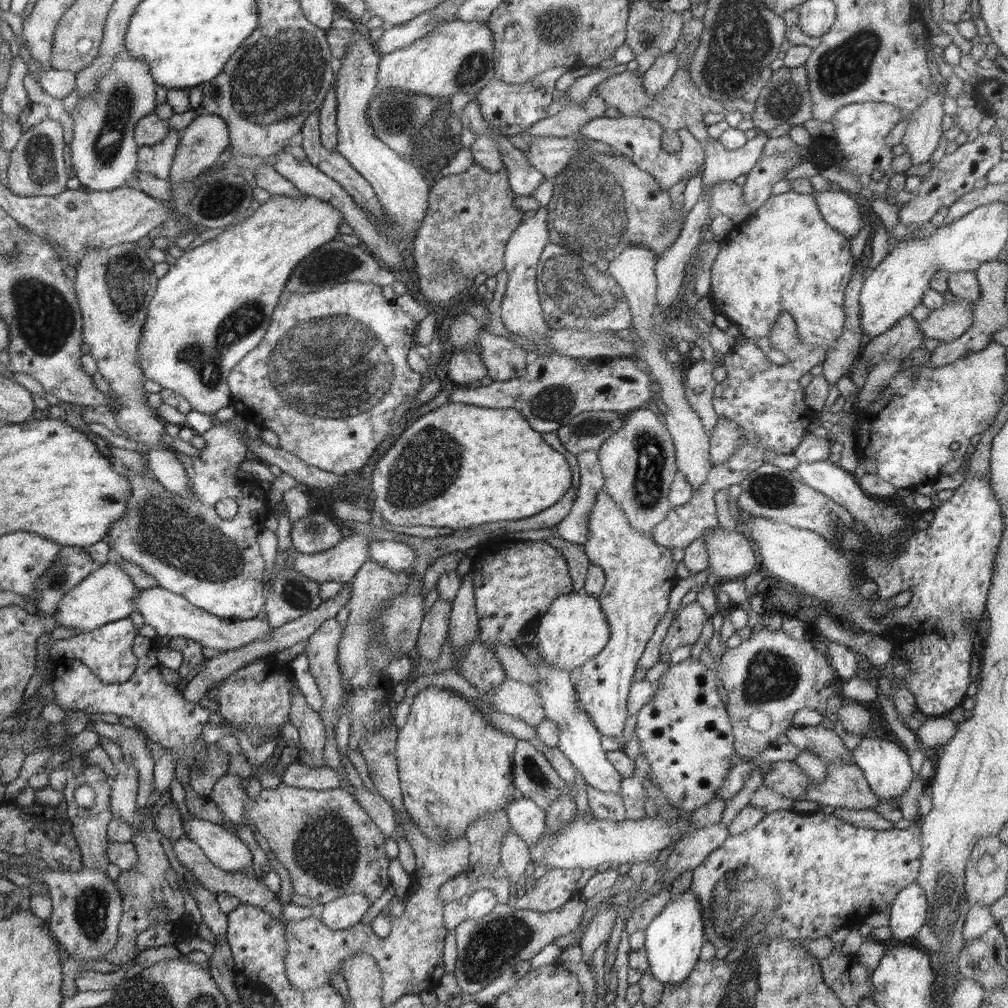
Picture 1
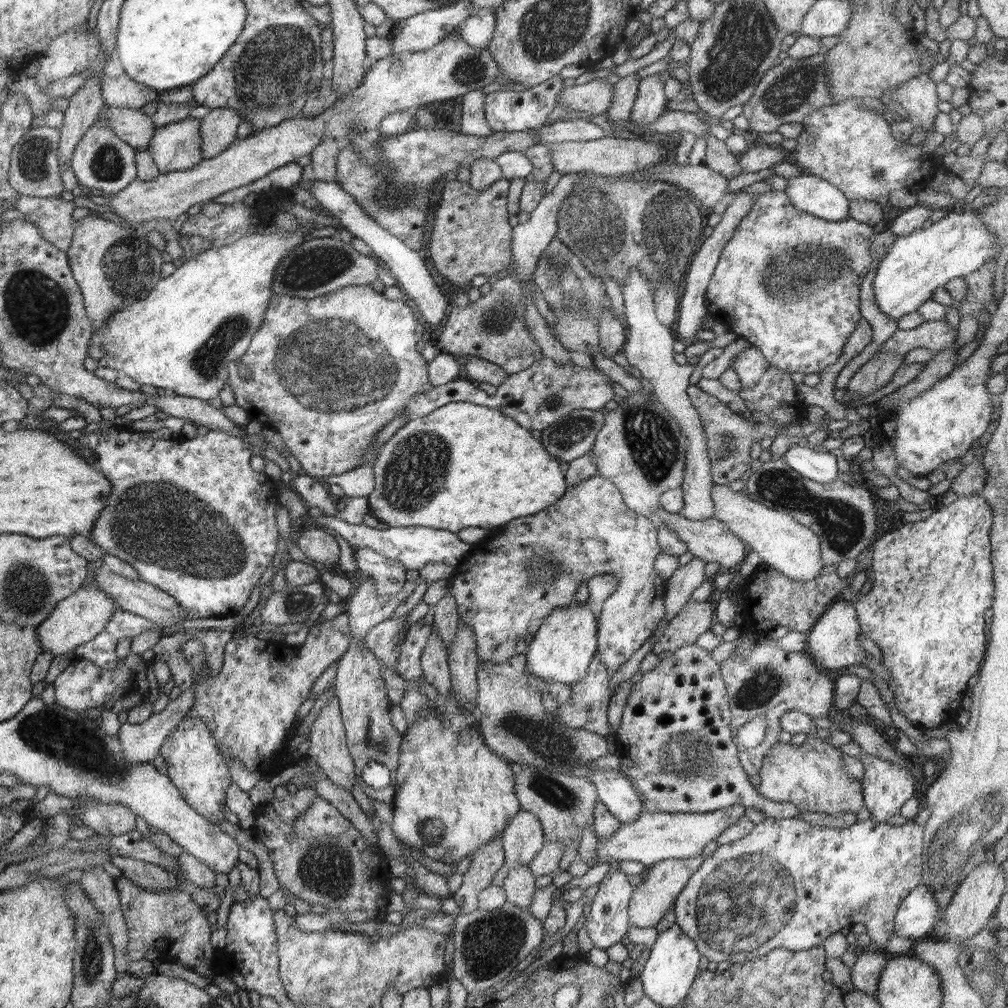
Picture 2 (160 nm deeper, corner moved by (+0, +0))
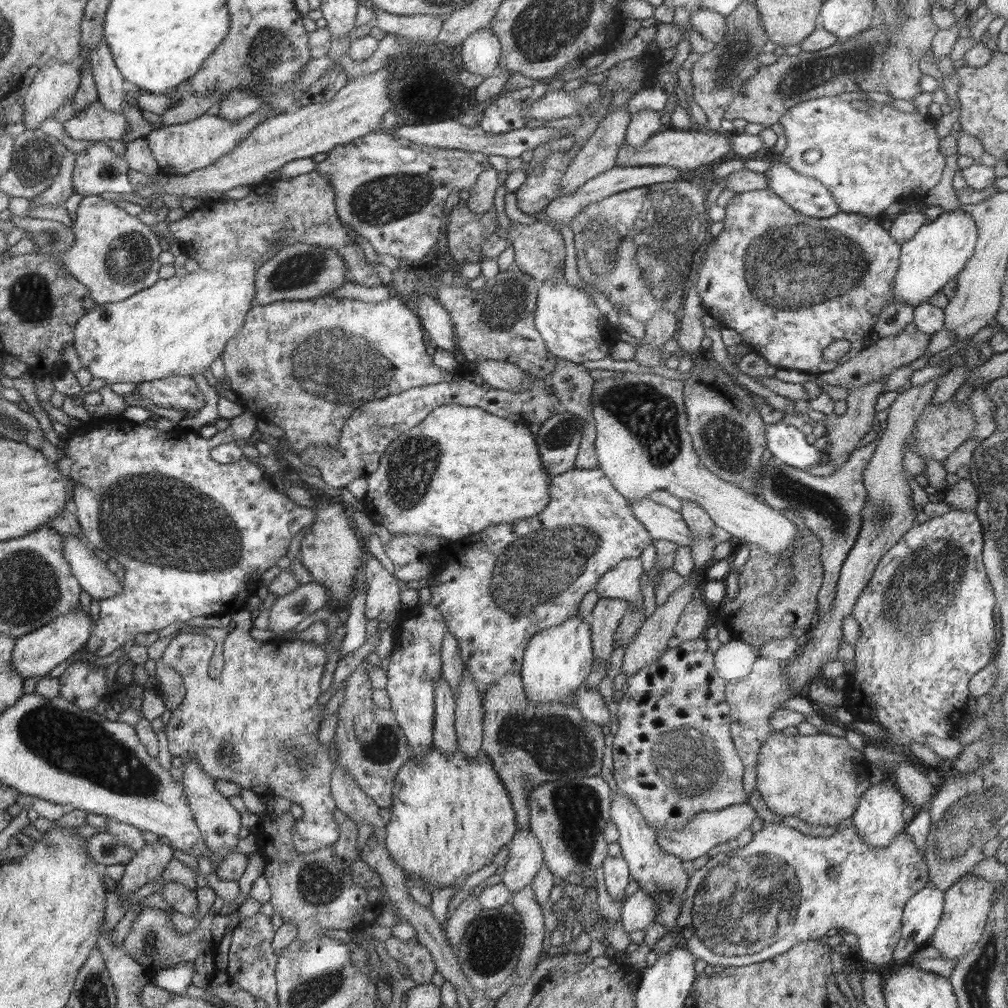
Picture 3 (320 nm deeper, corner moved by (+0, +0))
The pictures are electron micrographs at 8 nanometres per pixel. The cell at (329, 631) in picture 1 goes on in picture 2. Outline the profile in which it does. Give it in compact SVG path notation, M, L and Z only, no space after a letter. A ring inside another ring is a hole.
M333 696L325 705L325 708L320 711L311 726L308 735L311 743L306 757L316 762L317 766L323 770L323 773L336 786L341 786L344 790L352 791L353 784L357 780L356 764L346 744L347 740L340 712L340 703L338 703L336 696Z

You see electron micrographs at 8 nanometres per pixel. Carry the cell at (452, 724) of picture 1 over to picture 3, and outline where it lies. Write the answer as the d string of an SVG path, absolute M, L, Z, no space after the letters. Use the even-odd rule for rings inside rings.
M433 747L425 756L412 755L397 774L393 804L389 806L391 819L385 828L385 847L406 874L419 876L427 886L440 889L453 886L460 878L482 870L518 832L510 795L495 773L492 761L482 750L479 752L474 758L466 758L459 748L454 755L444 755Z

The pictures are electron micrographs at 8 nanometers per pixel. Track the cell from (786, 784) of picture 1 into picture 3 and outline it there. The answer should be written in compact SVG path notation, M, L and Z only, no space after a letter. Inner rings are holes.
M772 731L762 743L756 763L757 783L755 788L760 792L768 810L778 816L793 816L808 824L820 826L837 826L850 818L863 794L871 787L870 766L863 752L854 749L846 737L818 733L814 735L794 734L787 736L782 731Z

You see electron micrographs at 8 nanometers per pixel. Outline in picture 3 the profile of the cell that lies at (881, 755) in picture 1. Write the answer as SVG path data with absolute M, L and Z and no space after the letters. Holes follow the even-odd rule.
M888 776L871 787L863 794L854 814L852 815L852 824L859 832L857 835L863 838L871 846L888 846L893 840L896 840L898 833L907 825L903 817L903 808L906 805L906 799L902 796L894 780Z

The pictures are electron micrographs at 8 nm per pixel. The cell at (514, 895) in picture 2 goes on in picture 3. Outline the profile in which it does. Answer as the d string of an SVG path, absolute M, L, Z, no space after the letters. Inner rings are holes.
M530 884L518 892L512 892L510 902L519 913L525 927L524 948L518 955L516 978L513 981L513 985L522 985L522 983L528 982L530 973L539 964L538 959L544 949L545 939L550 928L547 909L536 903L534 891Z

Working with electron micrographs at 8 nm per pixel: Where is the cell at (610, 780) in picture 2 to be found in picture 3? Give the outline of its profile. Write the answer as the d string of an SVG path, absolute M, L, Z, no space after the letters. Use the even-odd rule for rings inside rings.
M619 789L616 795L612 795L610 816L618 827L619 837L617 842L621 846L621 855L627 862L631 879L635 879L639 888L647 894L652 894L652 899L656 901L658 916L656 916L655 922L664 925L668 929L668 934L680 942L680 936L676 933L676 919L680 915L684 893L691 877L687 864L675 854L662 850L662 847L658 844L655 830L647 824L638 807L634 806L631 800Z

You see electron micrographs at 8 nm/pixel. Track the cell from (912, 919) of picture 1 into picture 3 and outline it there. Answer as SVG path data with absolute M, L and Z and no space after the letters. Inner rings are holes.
M924 887L905 904L901 919L901 937L912 938L916 947L932 938L944 907L944 891Z

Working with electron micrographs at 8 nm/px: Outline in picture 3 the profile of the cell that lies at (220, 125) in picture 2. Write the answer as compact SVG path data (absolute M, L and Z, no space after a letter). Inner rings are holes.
M234 90L225 94L225 99L219 102L219 117L229 121L239 121L241 118L256 112L265 102L256 96L252 90Z

